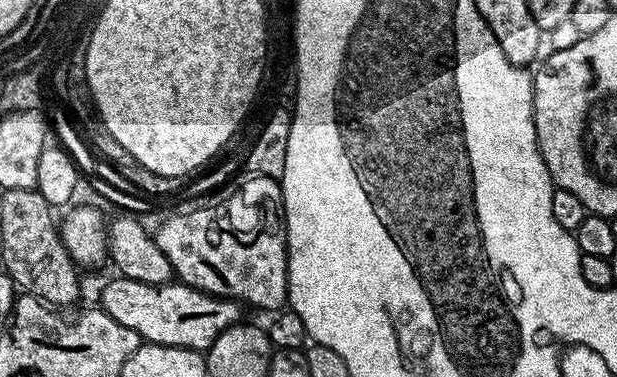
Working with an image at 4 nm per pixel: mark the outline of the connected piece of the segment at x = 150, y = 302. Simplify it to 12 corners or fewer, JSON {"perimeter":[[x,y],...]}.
{"perimeter":[[121,276],[101,308],[144,342],[206,351],[240,302]]}

